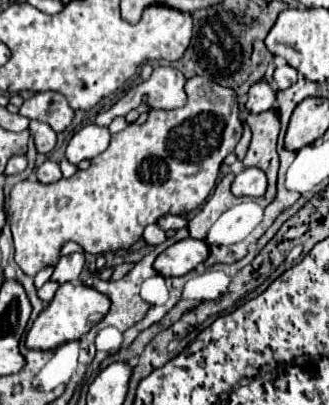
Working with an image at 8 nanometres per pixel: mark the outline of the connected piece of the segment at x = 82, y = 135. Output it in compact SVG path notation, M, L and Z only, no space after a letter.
M89 124L81 128L69 142L65 156L69 162L79 164L81 160L91 160L105 152L109 146L109 130L97 124Z

